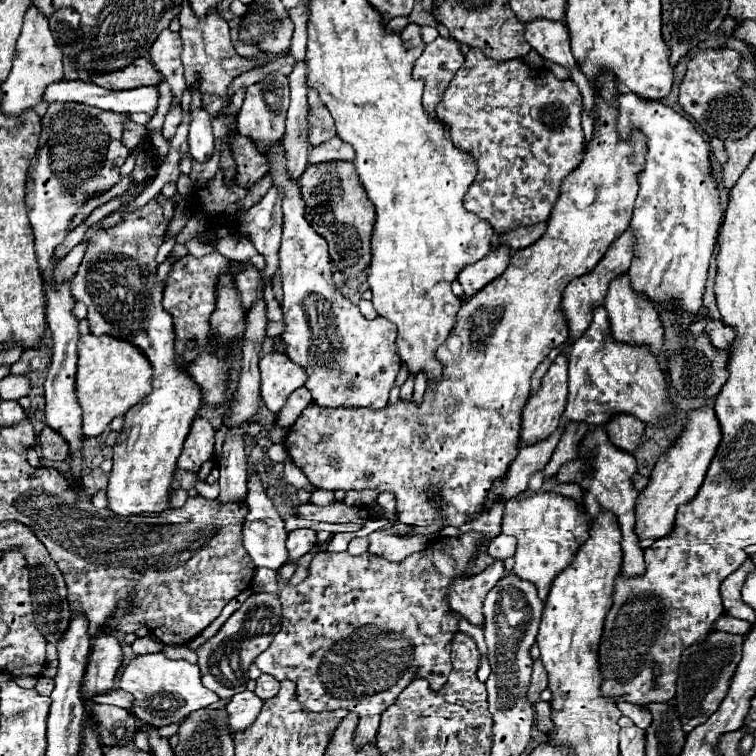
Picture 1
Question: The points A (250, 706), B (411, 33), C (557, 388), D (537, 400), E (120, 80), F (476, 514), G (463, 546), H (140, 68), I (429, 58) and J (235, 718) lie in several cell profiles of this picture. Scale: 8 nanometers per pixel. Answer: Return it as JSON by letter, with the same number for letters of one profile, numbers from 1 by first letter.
{"A":1,"B":2,"C":3,"D":3,"E":4,"F":5,"G":6,"H":4,"I":7,"J":1}

